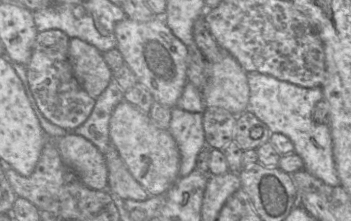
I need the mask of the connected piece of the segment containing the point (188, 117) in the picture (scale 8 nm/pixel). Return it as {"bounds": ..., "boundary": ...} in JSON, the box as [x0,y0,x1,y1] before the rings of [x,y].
{"bounds":[168,107,206,178],"boundary":[[[174,107],[171,116],[168,130],[180,152],[179,178],[183,178],[195,169],[197,157],[206,146],[203,114]]]}

